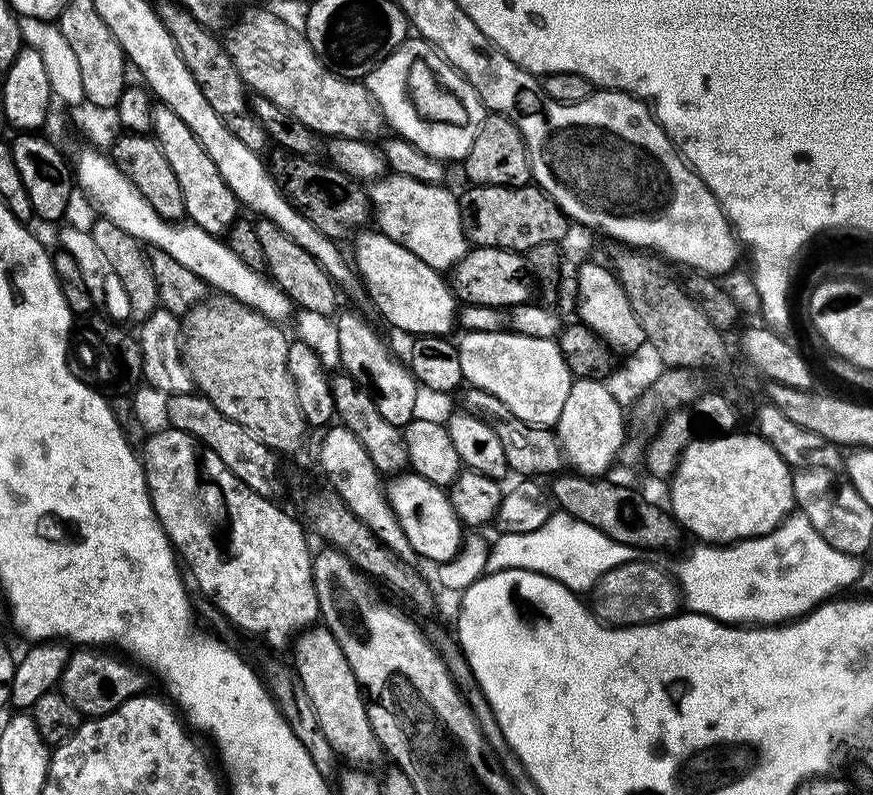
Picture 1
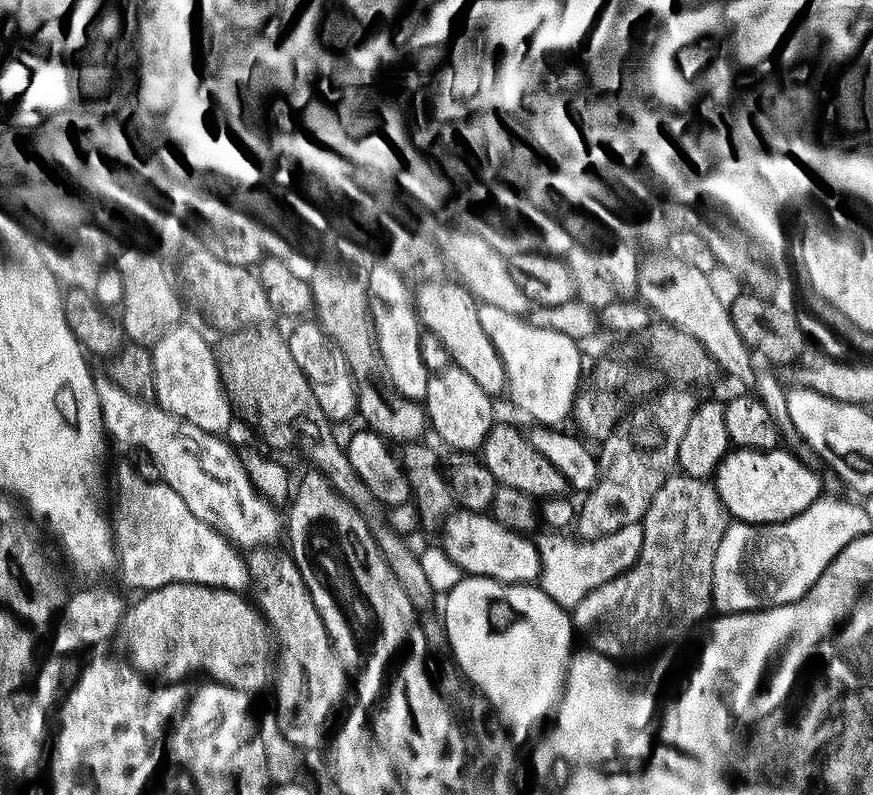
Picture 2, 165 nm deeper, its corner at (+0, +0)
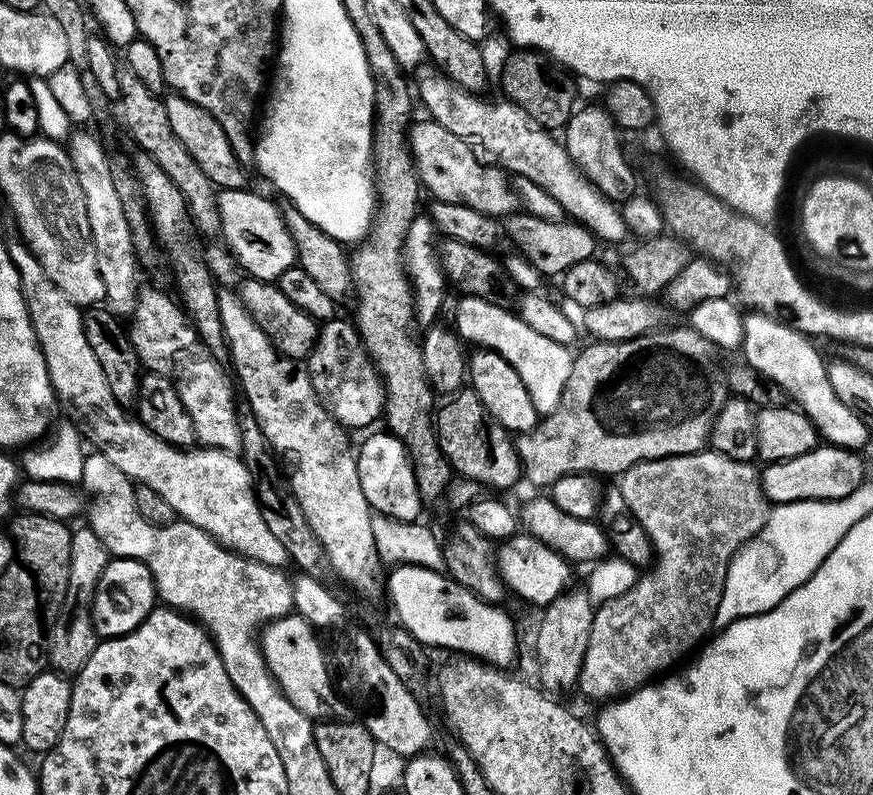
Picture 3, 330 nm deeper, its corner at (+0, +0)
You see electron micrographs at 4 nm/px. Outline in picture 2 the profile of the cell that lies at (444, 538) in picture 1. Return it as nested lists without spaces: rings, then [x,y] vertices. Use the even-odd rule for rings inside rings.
[[[451,500],[431,530],[431,543],[461,574],[487,574],[499,579],[535,580],[536,556],[532,540],[520,532],[504,530],[473,505]]]

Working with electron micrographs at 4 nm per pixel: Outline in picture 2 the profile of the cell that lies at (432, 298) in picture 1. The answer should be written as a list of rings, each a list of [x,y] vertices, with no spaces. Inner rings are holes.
[[[444,279],[421,281],[414,290],[414,305],[421,325],[442,339],[446,350],[450,351],[452,363],[462,369],[487,394],[498,396],[503,384],[503,369],[495,357],[493,343],[482,330],[478,321],[479,307],[475,297],[463,285]]]

